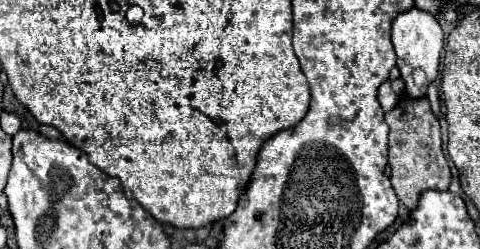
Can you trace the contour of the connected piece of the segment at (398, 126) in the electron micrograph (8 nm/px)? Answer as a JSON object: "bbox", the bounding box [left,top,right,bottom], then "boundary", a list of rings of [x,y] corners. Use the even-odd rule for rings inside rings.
{"bbox":[385,97,451,211],"boundary":[[[401,97],[399,103],[385,113],[389,125],[389,167],[391,167],[391,185],[397,197],[405,203],[409,211],[417,207],[419,195],[425,189],[449,189],[451,171],[447,159],[441,151],[441,133],[439,121],[431,111],[427,97]]]}

